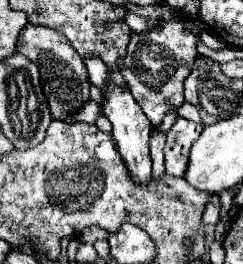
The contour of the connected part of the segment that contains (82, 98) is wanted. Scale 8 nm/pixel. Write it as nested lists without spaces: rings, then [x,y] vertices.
[[[26,24],[22,32],[18,34],[16,42],[16,52],[24,54],[28,60],[32,60],[40,68],[40,78],[42,78],[42,88],[48,98],[48,106],[54,118],[62,122],[72,122],[70,116],[82,108],[84,102],[90,100],[90,88],[88,88],[88,72],[86,66],[80,58],[80,54],[68,44],[66,36],[60,32],[54,32],[44,26],[34,26]]]

